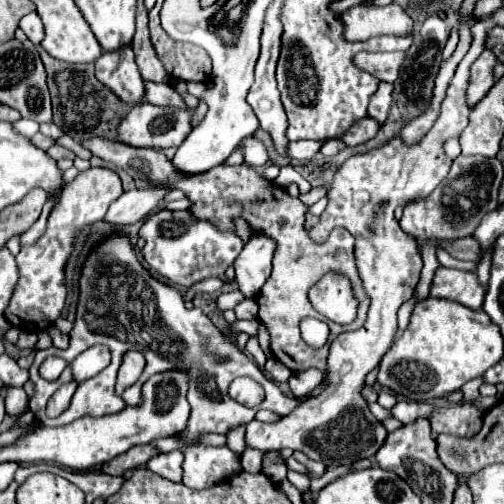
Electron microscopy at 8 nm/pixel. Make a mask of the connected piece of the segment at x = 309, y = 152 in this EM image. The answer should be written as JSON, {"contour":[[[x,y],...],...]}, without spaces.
{"contour":[[[297,141],[297,143],[289,143],[289,151],[291,151],[291,159],[297,159],[301,163],[311,161],[319,149],[323,147],[325,141]]]}

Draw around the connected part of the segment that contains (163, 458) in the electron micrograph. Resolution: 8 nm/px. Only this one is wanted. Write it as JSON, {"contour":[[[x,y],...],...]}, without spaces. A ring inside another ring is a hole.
{"contour":[[[173,451],[173,453],[161,453],[159,457],[151,459],[147,463],[147,467],[157,473],[159,477],[165,477],[173,483],[181,483],[181,475],[183,475],[183,453],[181,451]]]}

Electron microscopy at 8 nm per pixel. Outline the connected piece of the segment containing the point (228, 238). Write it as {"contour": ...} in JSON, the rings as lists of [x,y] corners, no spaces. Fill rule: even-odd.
{"contour":[[[163,209],[143,223],[139,235],[147,241],[141,253],[149,269],[155,269],[161,277],[167,279],[167,283],[183,289],[207,277],[221,277],[223,281],[229,281],[225,277],[225,269],[243,249],[243,241],[237,235],[221,231],[211,221],[197,219],[189,211]]]}

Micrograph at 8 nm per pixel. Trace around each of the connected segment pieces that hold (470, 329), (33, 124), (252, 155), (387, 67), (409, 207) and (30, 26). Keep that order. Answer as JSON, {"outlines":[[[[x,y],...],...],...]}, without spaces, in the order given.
{"outlines":[[[[427,297],[415,305],[409,327],[397,337],[379,363],[377,383],[411,401],[437,399],[461,389],[469,379],[483,375],[503,357],[499,327],[489,315],[449,299]]],[[[21,119],[15,123],[15,129],[25,135],[25,137],[33,137],[37,131],[39,131],[39,123],[37,121],[31,121],[31,119]]],[[[249,135],[247,139],[243,139],[241,145],[239,145],[239,151],[243,153],[243,159],[245,159],[245,163],[249,167],[257,167],[259,169],[269,160],[265,145],[255,135]]],[[[359,51],[355,57],[353,57],[353,63],[375,75],[379,81],[395,81],[399,77],[399,67],[403,63],[403,57],[405,53],[367,53],[367,51]]],[[[459,155],[453,161],[449,177],[427,197],[413,199],[405,205],[403,217],[399,221],[401,229],[417,237],[419,243],[441,239],[459,239],[471,235],[479,225],[479,219],[497,207],[497,193],[503,179],[503,167],[499,159],[489,159],[483,155]]],[[[35,11],[27,13],[27,15],[21,19],[19,27],[23,29],[23,33],[25,33],[35,45],[39,45],[39,43],[43,41],[43,23],[41,23],[41,19],[39,19],[39,15],[37,15]]]]}

